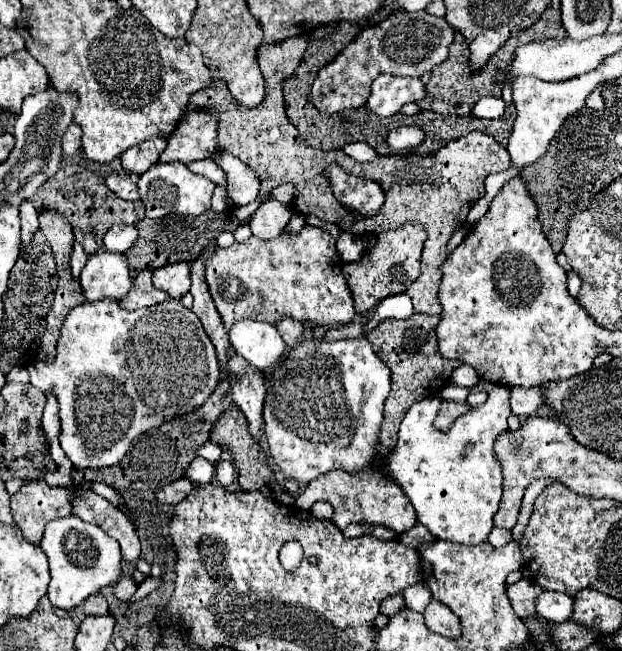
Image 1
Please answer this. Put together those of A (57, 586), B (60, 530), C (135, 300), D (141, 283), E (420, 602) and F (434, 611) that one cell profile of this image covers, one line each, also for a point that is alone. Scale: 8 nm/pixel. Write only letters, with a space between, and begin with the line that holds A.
A B
C D
E
F

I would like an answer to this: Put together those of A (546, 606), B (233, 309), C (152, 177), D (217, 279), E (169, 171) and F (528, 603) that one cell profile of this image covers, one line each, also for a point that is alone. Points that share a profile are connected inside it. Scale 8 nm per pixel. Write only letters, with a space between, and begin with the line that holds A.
A
B D
C E
F

